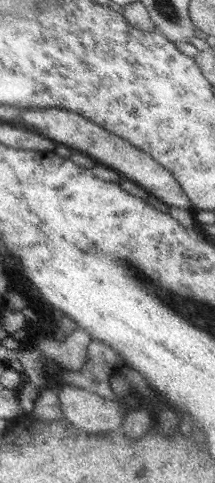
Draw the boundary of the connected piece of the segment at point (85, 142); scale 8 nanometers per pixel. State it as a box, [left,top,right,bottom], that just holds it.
[19,108,192,209]

